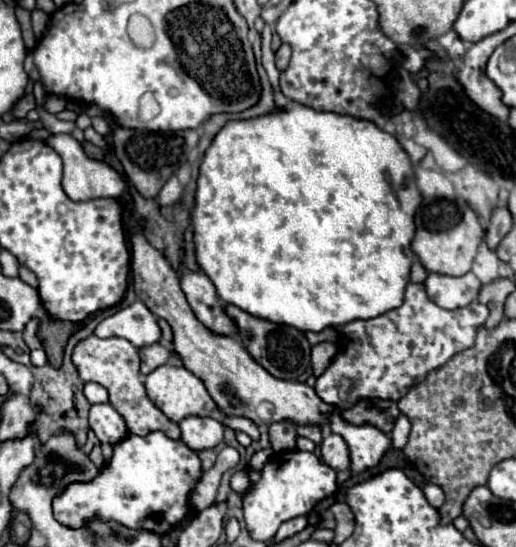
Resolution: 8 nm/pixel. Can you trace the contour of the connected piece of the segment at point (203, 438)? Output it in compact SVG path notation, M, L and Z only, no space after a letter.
M188 416L178 426L182 430L182 442L196 452L206 448L216 448L222 444L224 426L214 418Z

